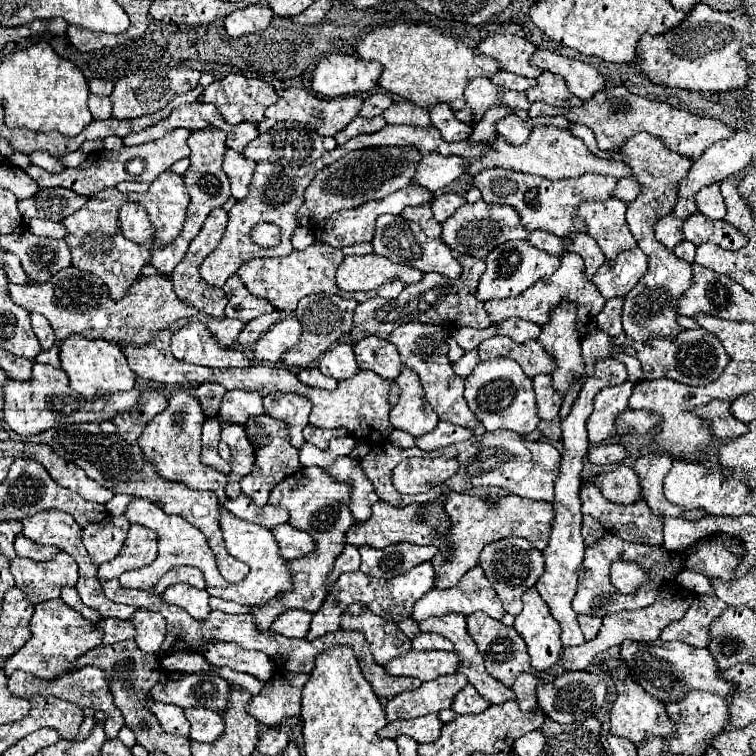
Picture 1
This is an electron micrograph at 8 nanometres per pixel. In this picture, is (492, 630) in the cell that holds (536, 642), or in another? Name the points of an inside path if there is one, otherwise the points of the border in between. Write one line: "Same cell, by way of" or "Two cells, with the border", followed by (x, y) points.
Two cells, with the border (512, 626), (525, 642), (530, 659), (530, 668), (538, 672), (547, 672)

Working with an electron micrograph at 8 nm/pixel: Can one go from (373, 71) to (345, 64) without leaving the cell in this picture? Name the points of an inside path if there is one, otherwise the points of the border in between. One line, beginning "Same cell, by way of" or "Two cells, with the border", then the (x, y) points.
Same cell, by way of (372, 72), (360, 70)

